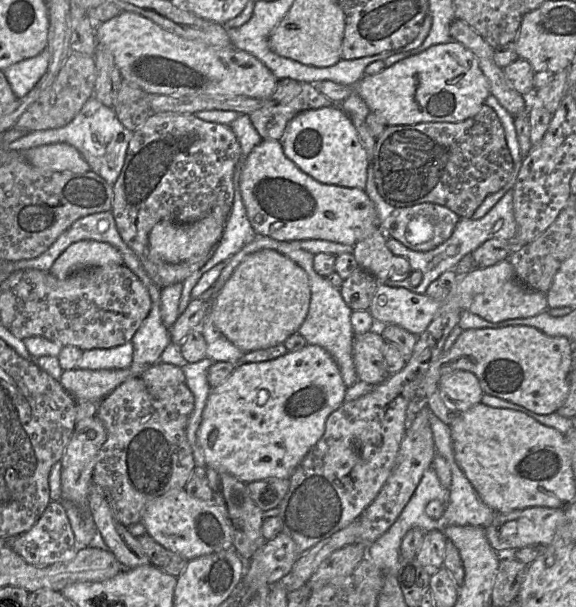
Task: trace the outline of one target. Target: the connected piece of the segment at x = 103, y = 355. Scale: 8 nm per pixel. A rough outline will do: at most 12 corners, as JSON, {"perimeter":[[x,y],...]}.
{"perimeter":[[133,343],[83,350],[75,368],[124,369]]}

